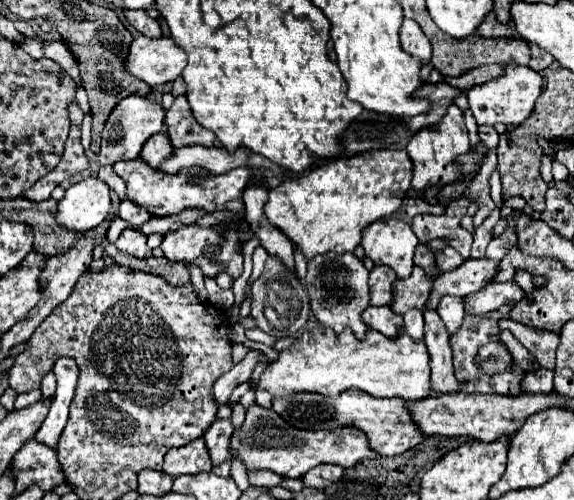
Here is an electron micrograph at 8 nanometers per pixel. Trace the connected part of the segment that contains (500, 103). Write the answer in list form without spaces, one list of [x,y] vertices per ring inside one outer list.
[[[508,61],[504,65],[504,73],[488,83],[476,85],[468,91],[468,101],[470,109],[478,121],[478,125],[520,125],[524,123],[530,113],[534,111],[534,103],[542,91],[542,75],[530,69],[528,65],[518,65],[514,61]]]

